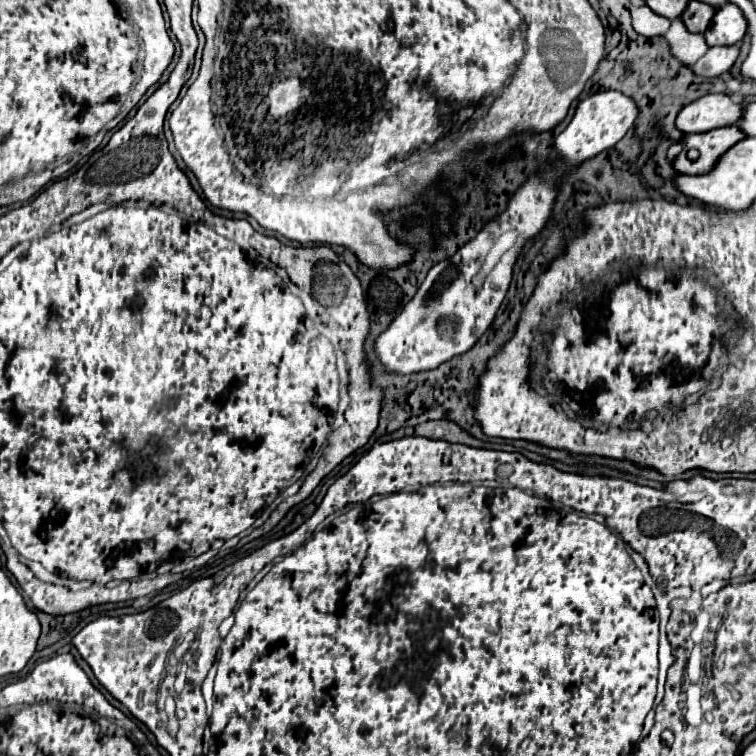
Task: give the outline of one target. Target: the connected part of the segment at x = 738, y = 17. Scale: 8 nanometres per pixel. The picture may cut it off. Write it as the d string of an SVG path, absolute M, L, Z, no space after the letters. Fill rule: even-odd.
M725 4L715 12L703 36L707 40L707 46L731 46L741 42L745 32L747 32L747 22L741 10L735 4Z

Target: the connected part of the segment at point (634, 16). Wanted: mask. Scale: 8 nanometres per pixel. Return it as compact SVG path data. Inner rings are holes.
M647 6L641 8L631 8L631 24L633 30L641 36L665 36L667 28L669 28L669 20L663 16L657 16L655 12L651 12Z

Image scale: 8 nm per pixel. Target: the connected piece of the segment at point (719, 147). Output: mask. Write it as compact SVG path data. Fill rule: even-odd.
M735 126L715 128L715 130L709 130L709 132L701 132L701 134L687 134L681 140L683 152L679 152L673 158L673 168L681 174L705 174L713 168L717 158L721 154L725 154L741 138L745 138L745 134ZM687 148L699 150L699 158L687 160L687 156L685 156Z

